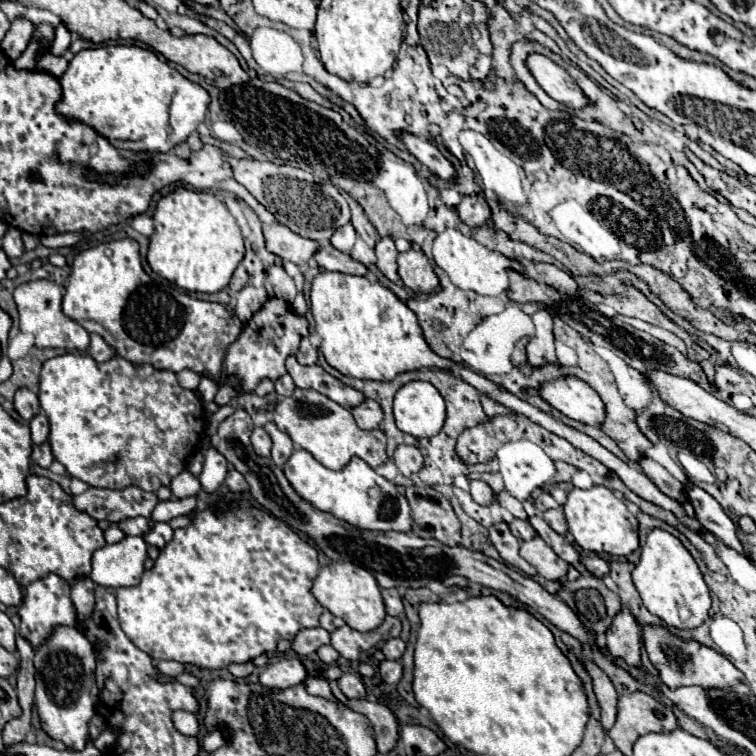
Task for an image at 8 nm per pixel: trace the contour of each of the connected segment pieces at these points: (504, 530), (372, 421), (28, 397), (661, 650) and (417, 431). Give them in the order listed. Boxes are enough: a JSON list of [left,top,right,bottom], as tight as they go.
[[490,522,536,576],[350,400,382,430],[14,388,40,420],[644,628,742,688],[394,382,446,438]]

